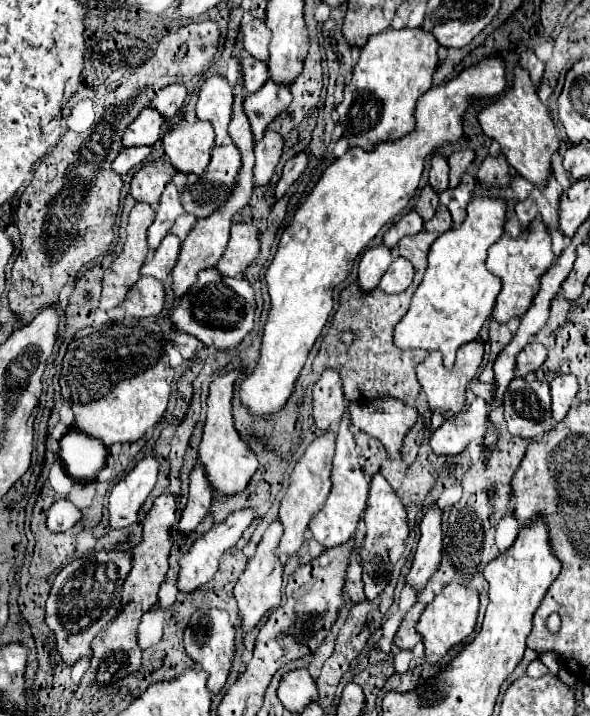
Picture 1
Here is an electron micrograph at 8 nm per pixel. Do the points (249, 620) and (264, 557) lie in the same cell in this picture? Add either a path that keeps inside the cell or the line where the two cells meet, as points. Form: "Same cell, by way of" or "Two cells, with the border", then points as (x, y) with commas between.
Same cell, by way of (260, 576)

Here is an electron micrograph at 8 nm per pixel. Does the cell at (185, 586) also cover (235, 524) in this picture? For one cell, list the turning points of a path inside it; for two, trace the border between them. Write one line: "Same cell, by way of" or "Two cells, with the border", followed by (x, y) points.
Same cell, by way of (190, 568), (231, 534)

